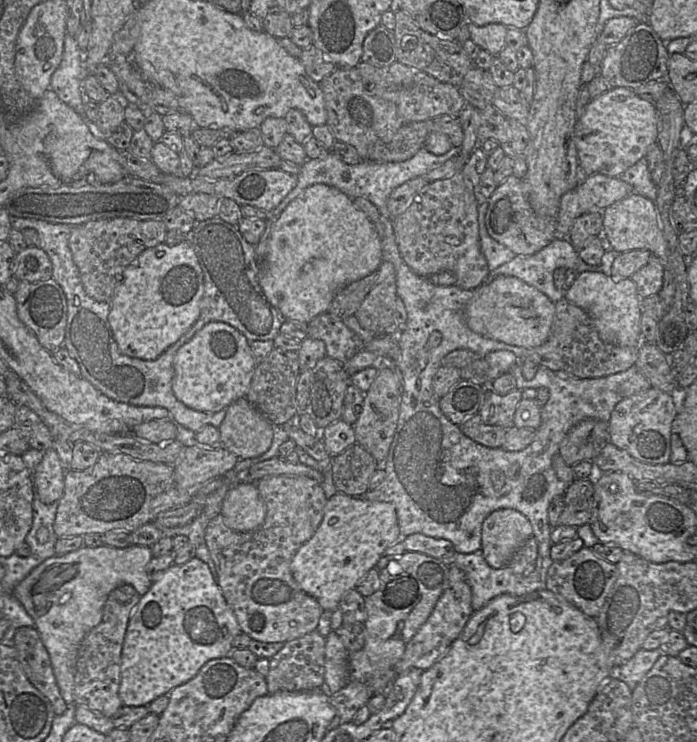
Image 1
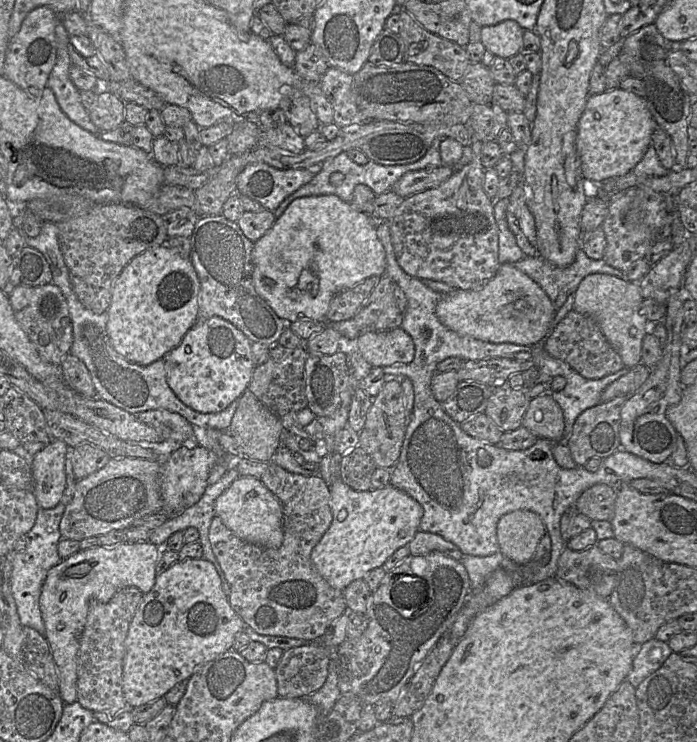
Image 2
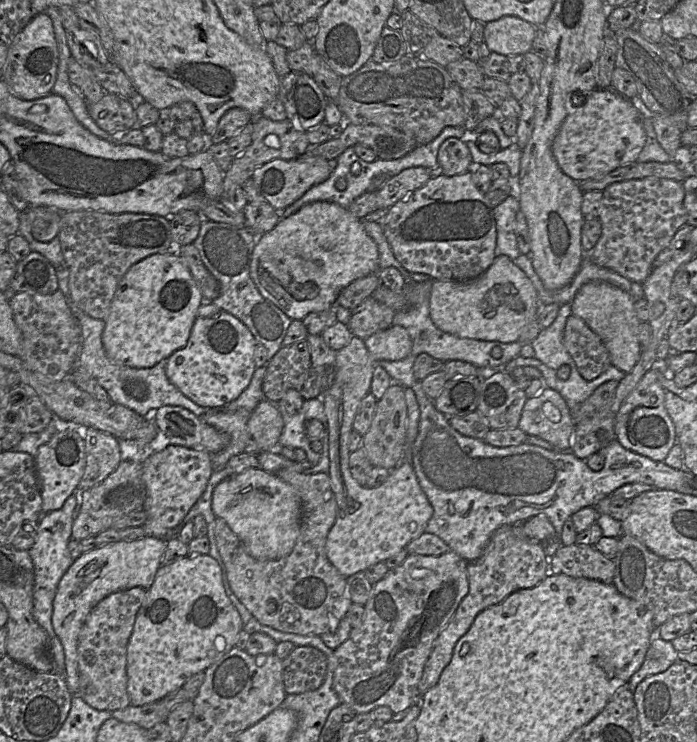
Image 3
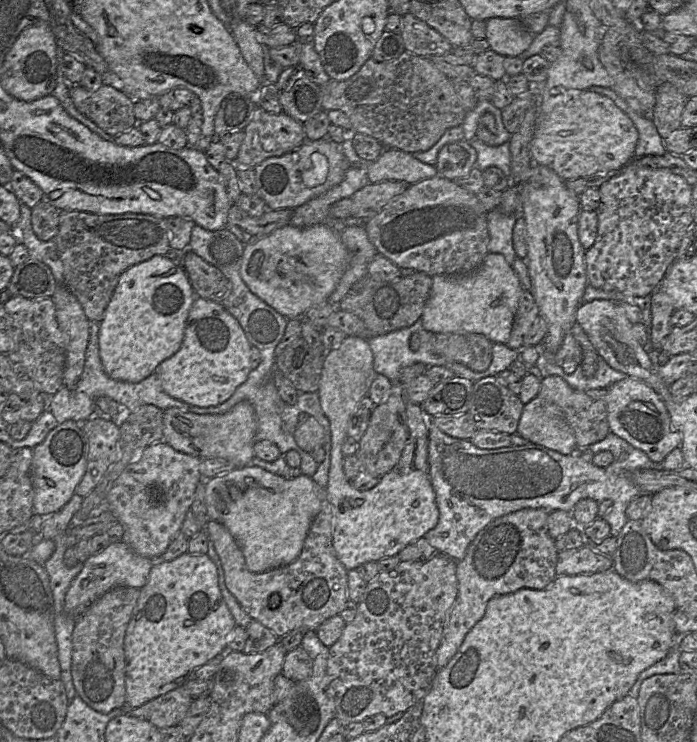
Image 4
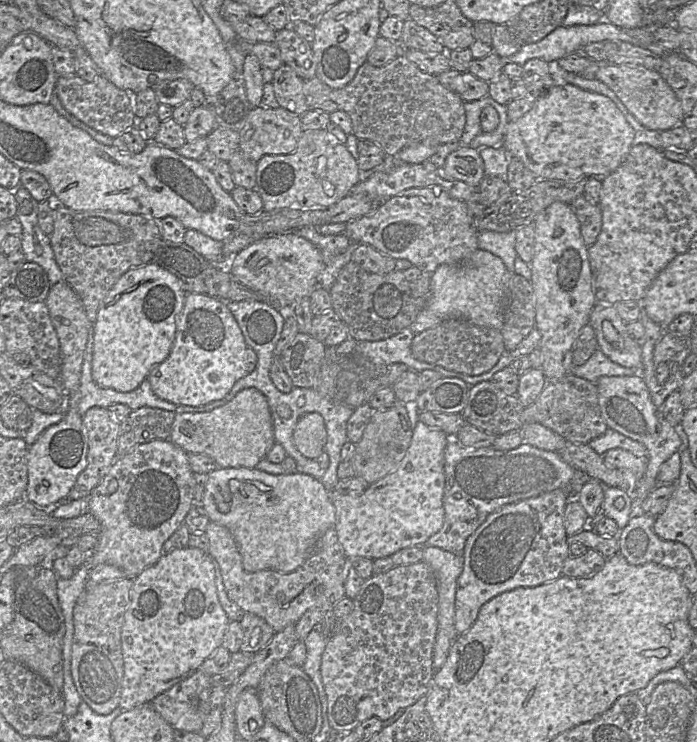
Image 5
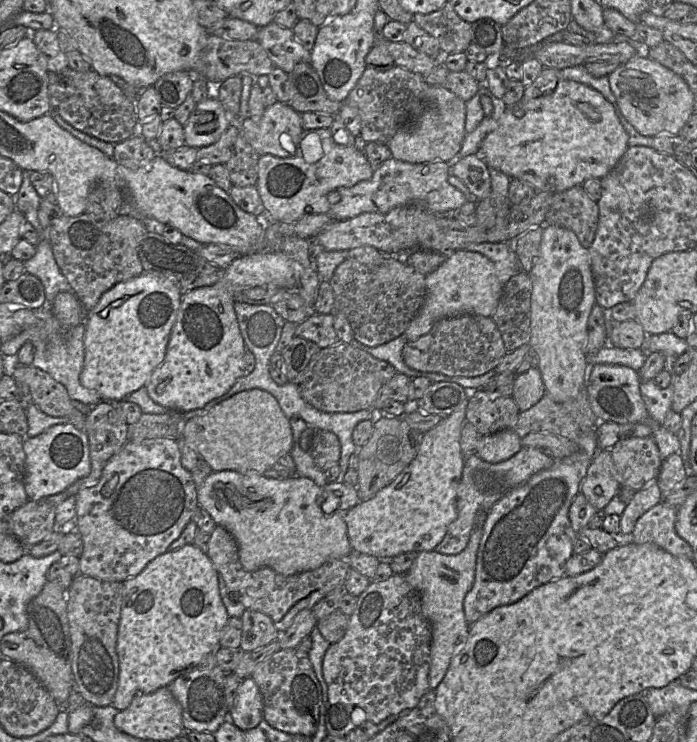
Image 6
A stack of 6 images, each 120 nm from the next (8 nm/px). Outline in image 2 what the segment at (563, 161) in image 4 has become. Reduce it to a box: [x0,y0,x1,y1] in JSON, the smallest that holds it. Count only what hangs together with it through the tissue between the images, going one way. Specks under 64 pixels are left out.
[576,88,657,184]

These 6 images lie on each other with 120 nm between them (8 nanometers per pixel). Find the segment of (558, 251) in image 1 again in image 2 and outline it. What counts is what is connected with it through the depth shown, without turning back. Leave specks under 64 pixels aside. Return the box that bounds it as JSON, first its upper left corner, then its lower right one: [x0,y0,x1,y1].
[513,250,622,331]

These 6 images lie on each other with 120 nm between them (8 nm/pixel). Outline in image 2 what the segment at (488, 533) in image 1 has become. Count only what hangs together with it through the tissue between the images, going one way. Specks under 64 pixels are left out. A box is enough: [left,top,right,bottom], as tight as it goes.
[497,510,547,566]

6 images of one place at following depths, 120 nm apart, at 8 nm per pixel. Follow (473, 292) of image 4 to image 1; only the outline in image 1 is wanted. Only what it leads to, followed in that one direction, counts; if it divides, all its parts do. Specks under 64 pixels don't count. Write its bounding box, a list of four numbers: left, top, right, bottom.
[465,276,555,349]

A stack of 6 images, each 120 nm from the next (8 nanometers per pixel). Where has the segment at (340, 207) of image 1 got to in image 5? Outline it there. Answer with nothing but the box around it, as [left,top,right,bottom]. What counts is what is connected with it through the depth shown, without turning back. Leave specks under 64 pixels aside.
[231,231,326,308]

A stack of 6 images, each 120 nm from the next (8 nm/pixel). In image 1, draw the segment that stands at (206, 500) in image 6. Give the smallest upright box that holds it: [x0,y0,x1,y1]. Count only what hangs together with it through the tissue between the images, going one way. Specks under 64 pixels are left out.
[220,481,266,531]

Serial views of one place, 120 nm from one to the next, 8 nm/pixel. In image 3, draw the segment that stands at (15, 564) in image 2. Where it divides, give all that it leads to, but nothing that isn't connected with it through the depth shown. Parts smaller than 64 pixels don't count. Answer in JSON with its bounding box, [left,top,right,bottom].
[28,494,76,677]

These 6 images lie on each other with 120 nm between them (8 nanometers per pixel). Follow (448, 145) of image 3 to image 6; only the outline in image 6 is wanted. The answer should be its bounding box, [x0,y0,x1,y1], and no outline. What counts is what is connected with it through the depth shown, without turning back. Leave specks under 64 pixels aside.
[450,153,492,200]

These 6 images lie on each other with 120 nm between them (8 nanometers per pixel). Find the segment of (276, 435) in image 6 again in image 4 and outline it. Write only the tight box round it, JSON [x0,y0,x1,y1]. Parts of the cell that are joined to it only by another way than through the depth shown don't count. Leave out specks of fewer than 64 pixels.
[163,400,257,468]

